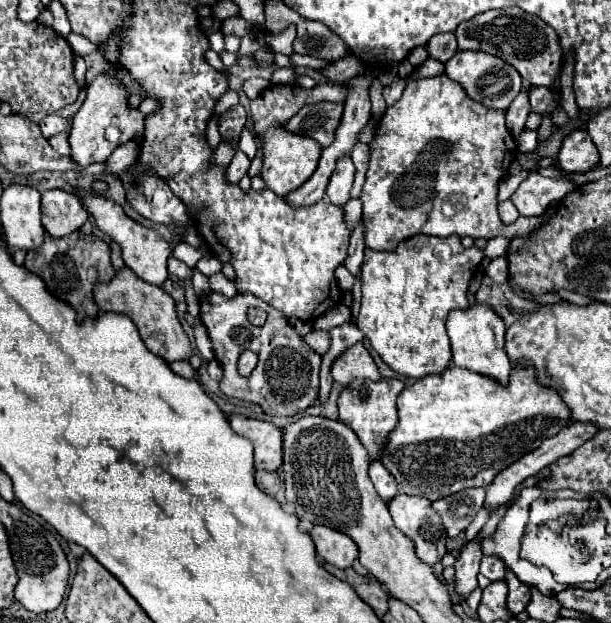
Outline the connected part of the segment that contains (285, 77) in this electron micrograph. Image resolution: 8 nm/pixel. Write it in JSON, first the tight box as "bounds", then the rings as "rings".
{"bounds":[270,67,295,84],"rings":[[[282,67],[277,69],[270,80],[272,84],[293,83],[295,80],[295,72],[291,68]]]}

